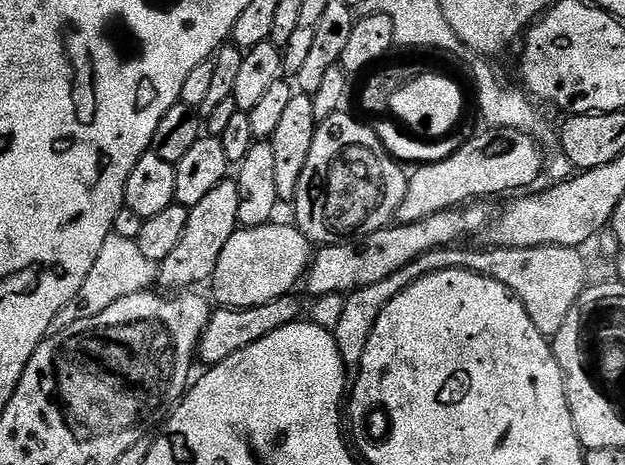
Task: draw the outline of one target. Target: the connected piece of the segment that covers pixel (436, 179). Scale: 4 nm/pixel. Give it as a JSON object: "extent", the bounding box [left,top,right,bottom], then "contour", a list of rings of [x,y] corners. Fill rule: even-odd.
{"extent":[395,129,545,224],"contour":[[[488,129],[486,133],[469,139],[440,162],[416,165],[412,169],[415,171],[410,171],[405,200],[401,200],[395,218],[402,224],[413,224],[442,210],[459,208],[472,200],[482,199],[479,198],[482,194],[510,195],[534,187],[531,185],[545,170],[545,154],[539,151],[540,143],[530,134],[517,130]]]}

